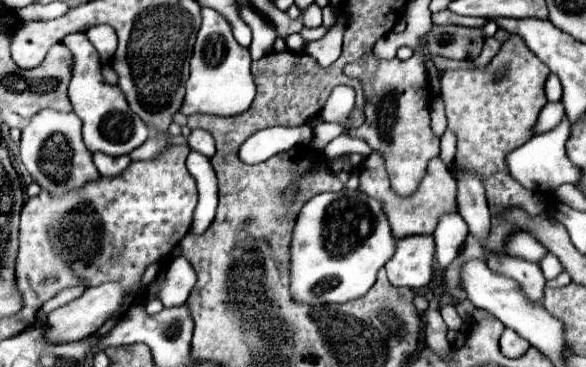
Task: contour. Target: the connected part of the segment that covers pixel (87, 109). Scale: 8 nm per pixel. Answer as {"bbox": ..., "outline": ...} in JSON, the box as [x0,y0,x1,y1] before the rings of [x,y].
{"bbox":[62,33,148,157],"outline":[[[72,33],[62,39],[72,53],[72,79],[68,85],[68,99],[74,113],[82,121],[82,139],[90,153],[106,153],[110,157],[128,155],[148,139],[146,123],[128,107],[126,97],[114,85],[108,85],[102,77],[102,63],[98,51],[92,47],[84,33]]]}

